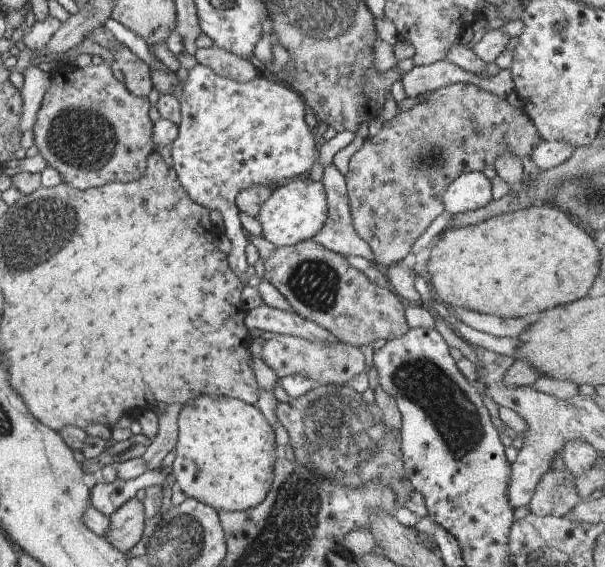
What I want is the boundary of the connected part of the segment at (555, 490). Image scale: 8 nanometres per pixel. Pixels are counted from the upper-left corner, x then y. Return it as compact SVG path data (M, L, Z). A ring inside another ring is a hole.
M549 470L539 480L533 498L528 505L529 512L537 517L563 517L577 504L583 502L575 486L575 477L570 471Z

